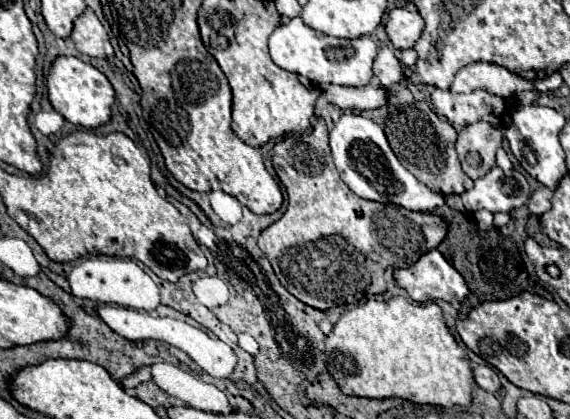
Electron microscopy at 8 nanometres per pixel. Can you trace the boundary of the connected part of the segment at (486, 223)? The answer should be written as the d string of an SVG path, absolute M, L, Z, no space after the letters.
M478 210L478 212L474 214L474 218L476 218L480 230L490 230L490 228L494 228L494 214L492 214L492 212L488 212L488 210Z

